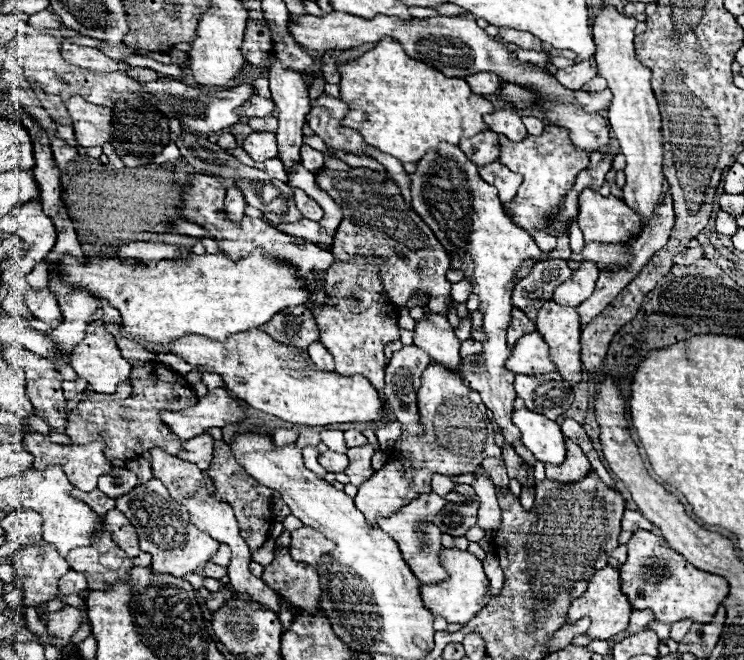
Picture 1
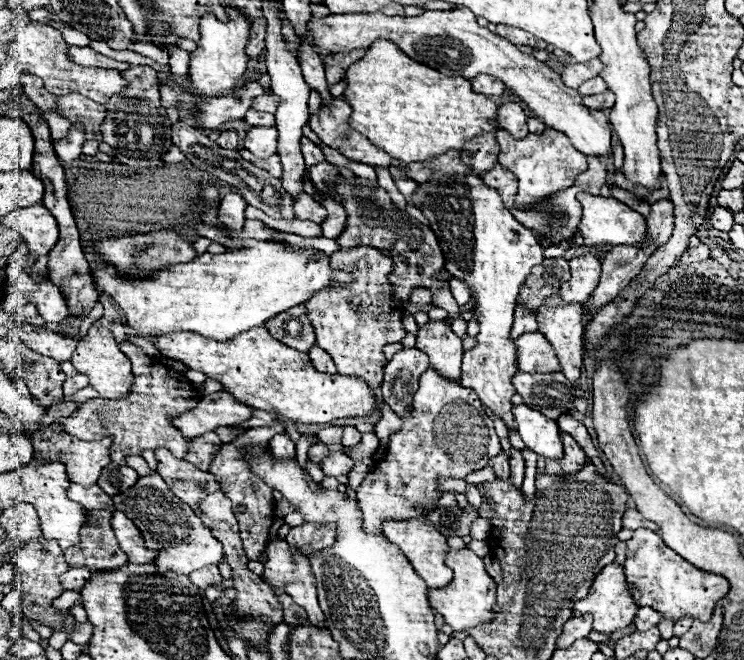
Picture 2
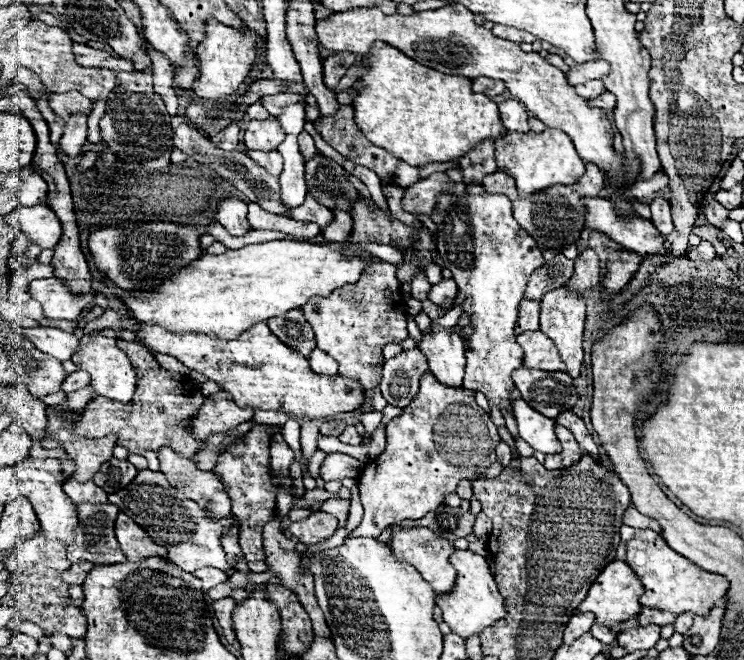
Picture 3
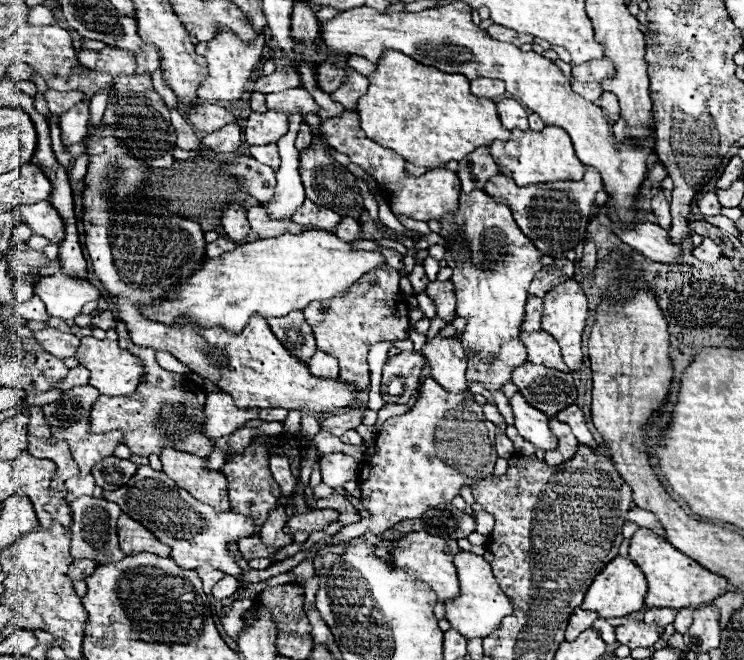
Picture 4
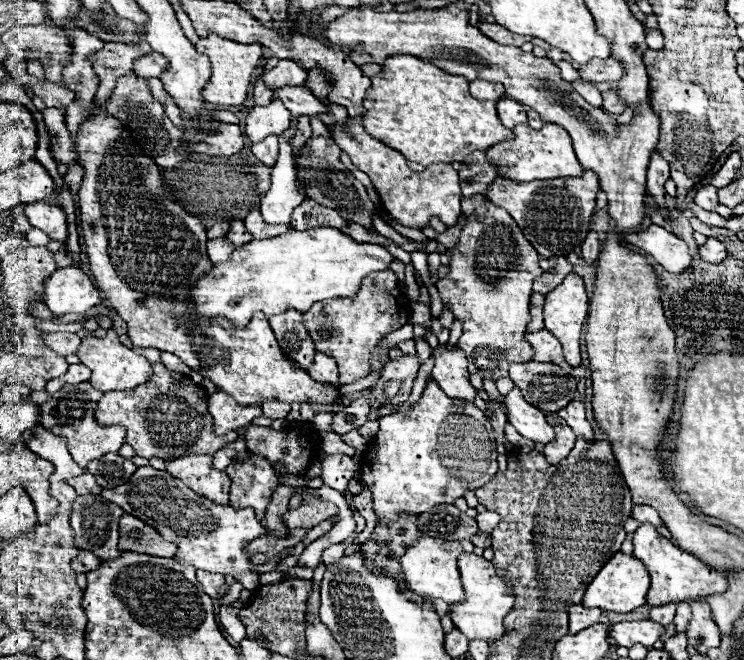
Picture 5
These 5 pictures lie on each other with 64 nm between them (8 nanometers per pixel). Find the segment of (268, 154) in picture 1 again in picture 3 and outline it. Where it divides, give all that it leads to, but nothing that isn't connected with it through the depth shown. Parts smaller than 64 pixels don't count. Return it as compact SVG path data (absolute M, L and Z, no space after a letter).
M274 116L264 122L248 122L244 134L244 144L248 150L276 150L280 140L284 140L284 132Z

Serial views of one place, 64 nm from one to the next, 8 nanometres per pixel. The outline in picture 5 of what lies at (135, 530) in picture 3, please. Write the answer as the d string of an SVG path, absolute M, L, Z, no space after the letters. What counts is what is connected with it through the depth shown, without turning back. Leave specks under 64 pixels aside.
M124 514L120 518L120 542L122 552L138 552L150 556L172 558L176 552L174 542L166 542L152 526L146 526L142 520Z

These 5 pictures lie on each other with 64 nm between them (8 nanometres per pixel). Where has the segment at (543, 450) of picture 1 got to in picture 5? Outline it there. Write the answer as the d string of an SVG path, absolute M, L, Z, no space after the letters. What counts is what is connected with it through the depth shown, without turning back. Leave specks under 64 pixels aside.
M518 388L506 394L504 402L508 408L508 422L518 430L518 434L544 446L554 440L554 428L544 420L544 412L528 404Z

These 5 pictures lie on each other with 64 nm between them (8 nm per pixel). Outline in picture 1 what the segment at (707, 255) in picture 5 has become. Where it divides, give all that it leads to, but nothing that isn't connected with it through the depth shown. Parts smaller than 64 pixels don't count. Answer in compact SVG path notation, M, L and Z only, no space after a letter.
M696 246L696 248L686 248L686 250L682 250L682 252L674 258L674 264L688 266L688 264L696 262L698 258L702 258L702 248L700 248L700 246Z

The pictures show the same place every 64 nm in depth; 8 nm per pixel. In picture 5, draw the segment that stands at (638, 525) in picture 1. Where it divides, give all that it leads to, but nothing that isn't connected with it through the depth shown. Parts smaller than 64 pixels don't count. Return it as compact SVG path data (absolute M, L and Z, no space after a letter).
M632 506L632 518L638 520L640 524L650 522L650 524L652 524L664 538L670 538L670 540L672 540L670 532L666 530L666 526L662 524L662 520L658 518L658 514L656 514L656 510L654 510L652 506Z

